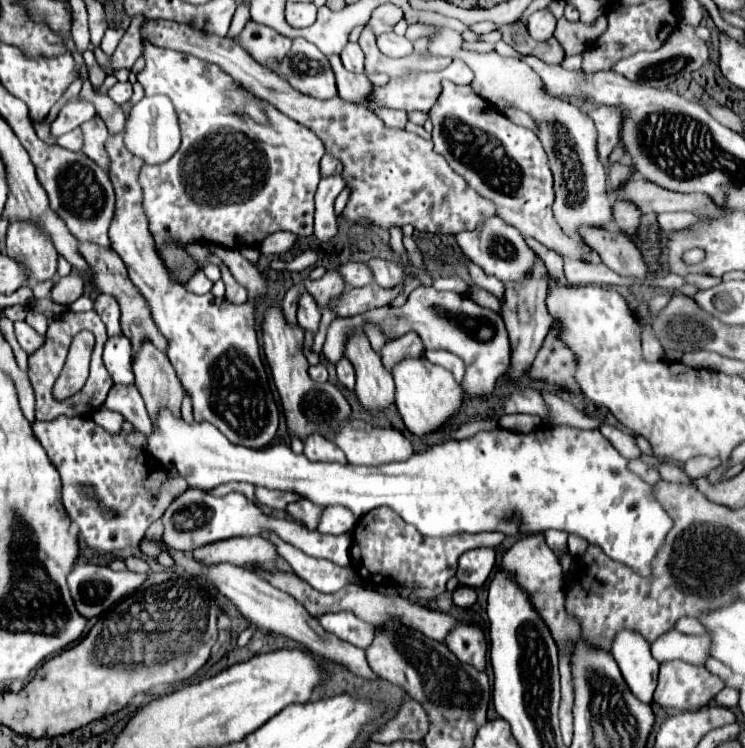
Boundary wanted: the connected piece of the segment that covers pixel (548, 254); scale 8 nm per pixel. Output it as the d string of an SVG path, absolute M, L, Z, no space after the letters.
M526 237L526 243L528 243L528 245L542 257L542 261L546 263L546 269L548 269L550 275L556 279L556 283L560 283L560 285L572 285L572 283L566 281L564 271L562 271L562 259L560 259L554 251L546 249L542 243L538 243L538 241L530 239L530 237Z

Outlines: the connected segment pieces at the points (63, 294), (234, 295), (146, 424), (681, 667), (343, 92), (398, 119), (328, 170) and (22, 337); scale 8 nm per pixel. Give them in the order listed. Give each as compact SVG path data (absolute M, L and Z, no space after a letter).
M70 273L68 277L62 277L58 283L54 283L50 291L50 299L60 305L74 303L84 291L84 281L78 273Z
M221 265L220 270L221 279L224 281L224 285L226 285L226 299L232 301L232 303L246 303L248 301L246 289L240 283L236 283L236 279L232 277L232 273L226 269L225 265Z
M114 385L106 397L104 407L122 413L126 421L144 437L152 435L152 421L146 413L144 399L134 385Z
M672 659L660 663L654 701L666 709L692 711L708 705L722 689L724 683L706 671L706 667L694 667L680 659Z
M332 55L328 57L330 65L334 67L334 73L336 73L336 83L338 83L338 95L350 103L358 103L358 105L364 105L366 99L370 97L372 93L372 81L366 77L366 75L356 75L356 73L350 73L344 69L340 57Z
M378 107L374 109L374 113L390 127L398 127L398 129L404 129L406 127L406 113L400 111L400 109L390 109L390 107Z
M324 155L320 161L320 175L330 177L330 175L340 175L340 173L342 173L340 159L334 159L332 155Z
M16 321L14 323L14 333L20 343L20 347L30 355L44 343L44 335L38 335L26 321Z

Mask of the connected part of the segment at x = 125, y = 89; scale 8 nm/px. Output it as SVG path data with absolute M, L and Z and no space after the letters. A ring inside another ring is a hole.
M116 83L116 85L108 91L108 97L112 97L114 103L124 105L124 103L132 97L132 85L130 85L130 83Z

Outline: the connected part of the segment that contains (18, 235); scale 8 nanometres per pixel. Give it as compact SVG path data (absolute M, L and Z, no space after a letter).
M18 221L8 225L6 253L26 267L28 279L34 283L54 279L56 275L58 253L50 247L50 239L30 223Z

